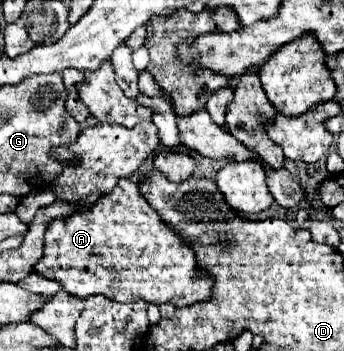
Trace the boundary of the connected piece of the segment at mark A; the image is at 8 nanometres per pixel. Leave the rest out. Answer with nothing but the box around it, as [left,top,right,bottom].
[37,180,213,308]

